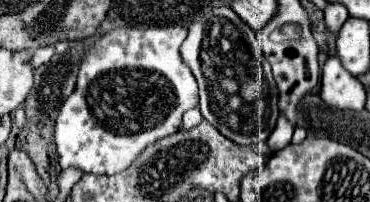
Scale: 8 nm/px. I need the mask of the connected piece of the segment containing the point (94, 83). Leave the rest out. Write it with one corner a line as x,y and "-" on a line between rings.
125,26
116,28
113,32
107,32
95,40
95,44
81,58
75,92
61,106
61,112
59,112
57,122
55,122
55,144
57,144
61,168
79,168
81,172
89,172
89,174
117,174
135,160
135,156
145,148
145,144
153,144
155,140
169,136
171,132
177,132
181,128
183,112
187,112
189,108
195,108
199,104
195,76
191,74
191,70
187,68
187,64
181,58
181,52
179,52
185,36
187,36
187,28
182,26

